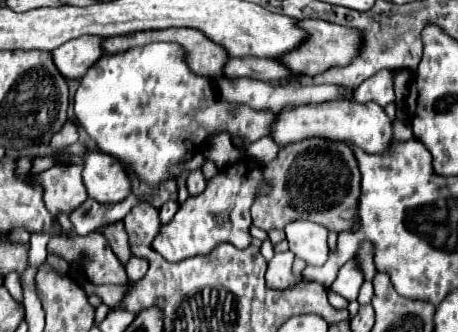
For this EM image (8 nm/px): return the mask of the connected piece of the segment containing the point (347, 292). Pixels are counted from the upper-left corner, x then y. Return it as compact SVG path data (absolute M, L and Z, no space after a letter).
M350 260L340 268L338 278L332 282L332 286L328 290L336 292L342 298L346 298L348 302L352 302L352 300L356 300L362 282L364 282L364 278L362 278L362 272L360 272L358 264L354 260Z

